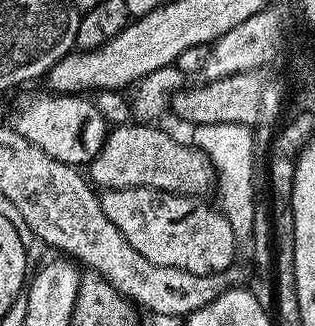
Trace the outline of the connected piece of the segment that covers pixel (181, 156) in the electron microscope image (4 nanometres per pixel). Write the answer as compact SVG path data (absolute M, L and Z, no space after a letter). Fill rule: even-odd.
M157 124L114 125L105 135L103 148L88 163L87 177L101 190L151 188L172 194L205 196L215 186L211 160L188 141L172 138ZM137 125L137 126L133 126Z

